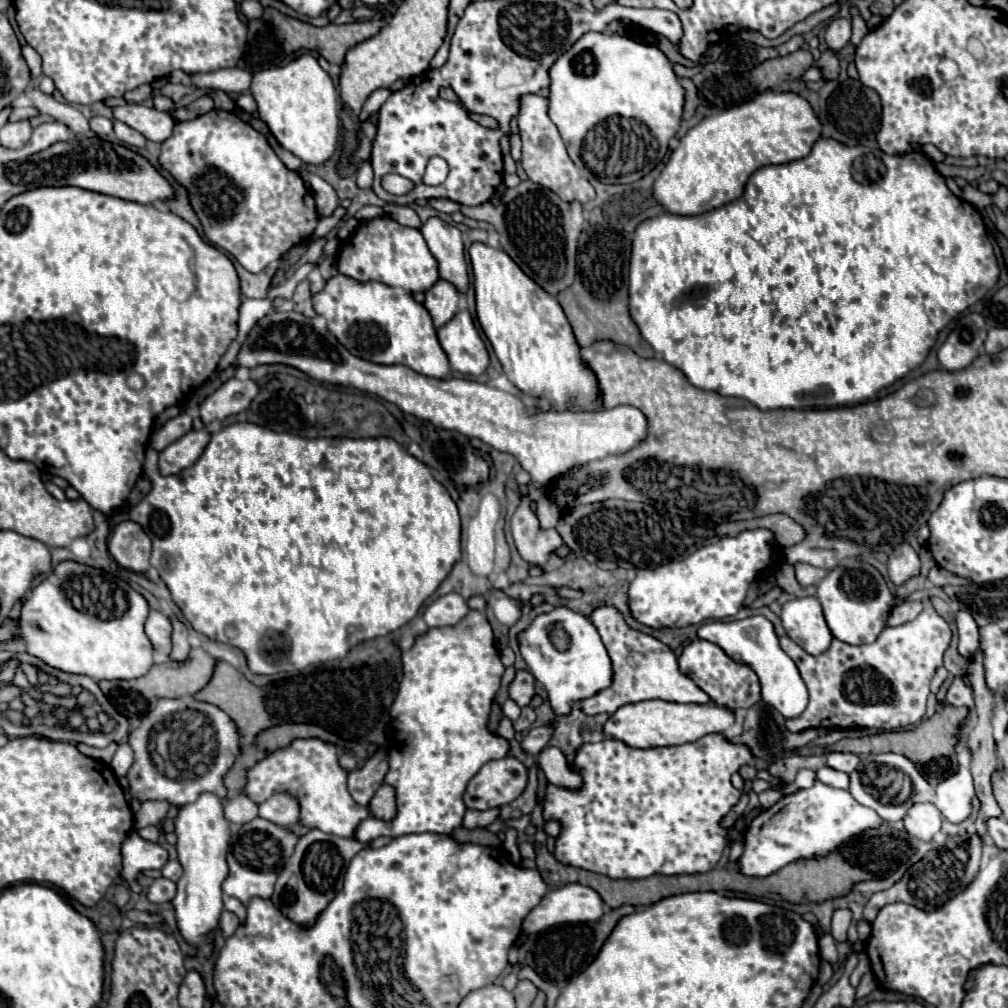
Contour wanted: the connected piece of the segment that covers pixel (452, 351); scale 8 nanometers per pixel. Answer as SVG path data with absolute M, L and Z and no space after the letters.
M459 311L451 321L439 327L437 337L453 371L481 375L489 367L485 343L477 333L469 311Z

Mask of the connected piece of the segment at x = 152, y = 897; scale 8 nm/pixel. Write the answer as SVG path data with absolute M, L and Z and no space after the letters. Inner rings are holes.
M159 877L151 883L149 891L147 891L147 899L151 903L165 903L165 901L171 901L175 895L175 883L165 879L165 877Z

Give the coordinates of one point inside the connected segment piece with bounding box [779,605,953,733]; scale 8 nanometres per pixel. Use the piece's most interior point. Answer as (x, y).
(886, 684)

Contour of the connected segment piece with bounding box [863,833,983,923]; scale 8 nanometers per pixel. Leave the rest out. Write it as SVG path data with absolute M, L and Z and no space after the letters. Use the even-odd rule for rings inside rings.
M975 833L971 843L961 847L953 847L953 849L943 849L939 851L935 863L927 863L927 861L919 861L917 865L913 865L893 887L873 893L871 899L865 903L863 907L863 915L873 923L879 907L883 907L885 903L893 903L893 901L905 901L905 903L913 903L915 907L921 907L925 911L931 911L933 907L939 907L941 903L945 903L945 899L951 899L953 895L957 895L957 891L961 891L967 883L973 881L973 875L979 869L979 861L981 861L981 851L983 851L983 841L981 837Z

